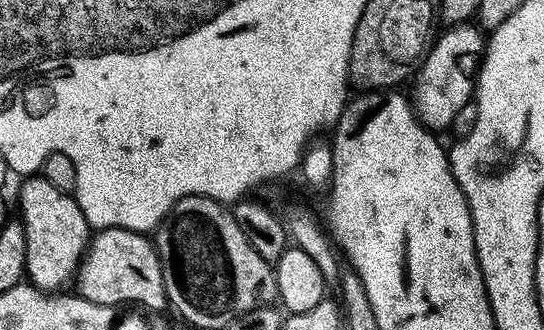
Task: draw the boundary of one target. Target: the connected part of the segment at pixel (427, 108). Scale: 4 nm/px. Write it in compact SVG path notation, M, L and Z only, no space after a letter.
M473 22L456 23L445 30L437 36L412 79L412 106L419 121L435 133L450 129L460 109L475 98L480 56L484 51L483 32Z

